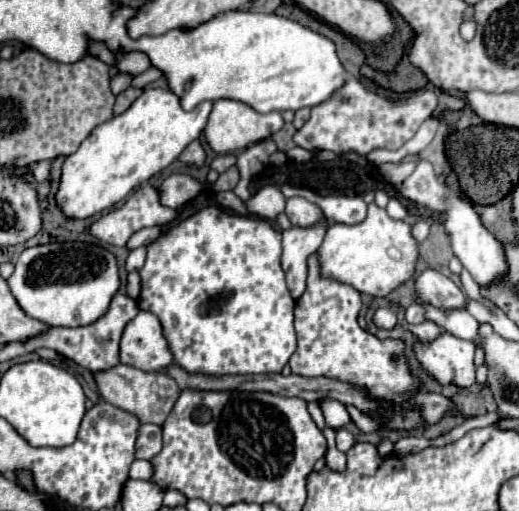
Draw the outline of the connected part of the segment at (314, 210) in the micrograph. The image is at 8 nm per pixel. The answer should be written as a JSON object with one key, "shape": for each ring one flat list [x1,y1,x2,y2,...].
{"shape":[[303,197,287,199,285,215,291,219,291,223,295,227,315,227,325,219,323,209,311,201,303,199]]}

